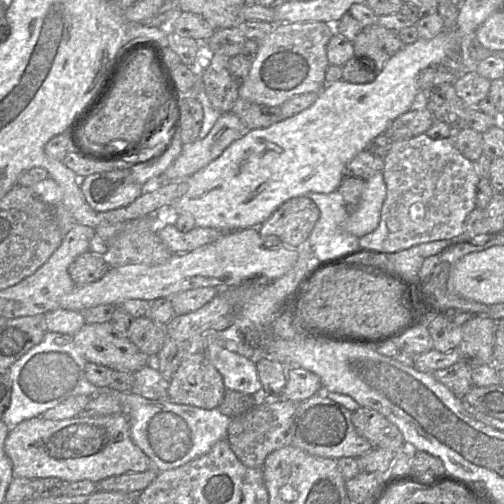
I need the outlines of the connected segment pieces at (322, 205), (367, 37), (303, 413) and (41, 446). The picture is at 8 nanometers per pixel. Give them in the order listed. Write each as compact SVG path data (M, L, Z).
M336 190L305 194L319 208L319 218L308 237L313 260L333 259L360 252L359 238L343 229L350 209Z
M378 24L363 26L352 42L354 56L371 59L375 71L380 72L386 61L403 46L397 32Z
M324 390L297 403L292 417L291 445L322 458L359 458L371 451L370 443L358 434L352 424L352 413L324 396Z
M122 412L104 416L76 416L64 420L42 417L24 420L9 430L4 451L11 462L14 477L28 479L55 477L66 482L89 480L98 483L111 476L153 468L148 456L132 441L129 420Z

